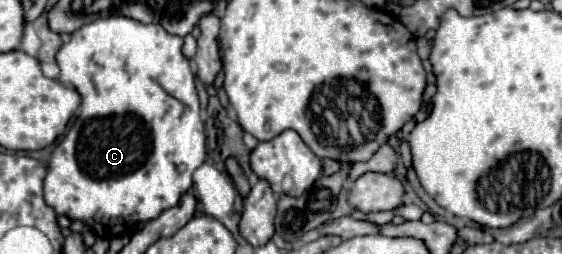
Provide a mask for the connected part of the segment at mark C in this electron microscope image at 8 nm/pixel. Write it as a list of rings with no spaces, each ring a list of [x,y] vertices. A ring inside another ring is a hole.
[[[109,16],[93,20],[71,34],[71,40],[57,52],[61,68],[59,82],[73,86],[81,94],[81,112],[69,132],[51,152],[45,176],[45,202],[57,216],[93,224],[101,238],[113,238],[125,232],[127,224],[149,222],[163,210],[179,204],[181,194],[193,186],[193,172],[205,162],[205,124],[199,114],[199,100],[189,90],[185,102],[173,98],[155,80],[161,76],[167,60],[181,58],[183,38],[171,36],[161,24],[143,24],[127,16]]]

